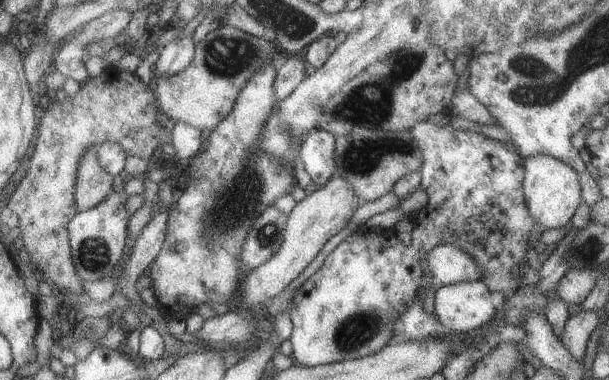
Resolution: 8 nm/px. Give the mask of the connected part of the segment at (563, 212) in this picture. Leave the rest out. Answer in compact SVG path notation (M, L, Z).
M535 154L525 158L523 189L530 214L544 228L560 228L568 224L583 202L581 180L577 170L562 159L549 154Z

